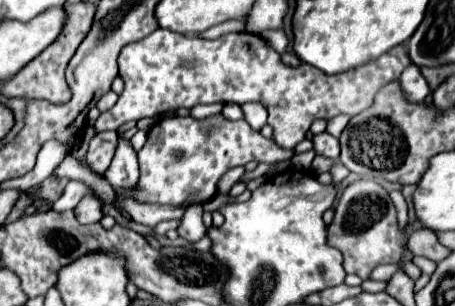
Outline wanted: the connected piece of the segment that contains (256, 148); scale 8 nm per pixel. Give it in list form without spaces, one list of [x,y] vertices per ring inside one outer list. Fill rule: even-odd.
[[[222,114],[196,120],[192,116],[178,118],[166,116],[154,124],[148,132],[148,140],[138,152],[140,180],[134,191],[116,189],[116,194],[125,195],[136,202],[150,204],[204,204],[214,198],[218,180],[230,168],[244,166],[252,160],[290,160],[292,152],[282,150],[274,140],[264,138],[252,130],[246,120],[230,122]]]

